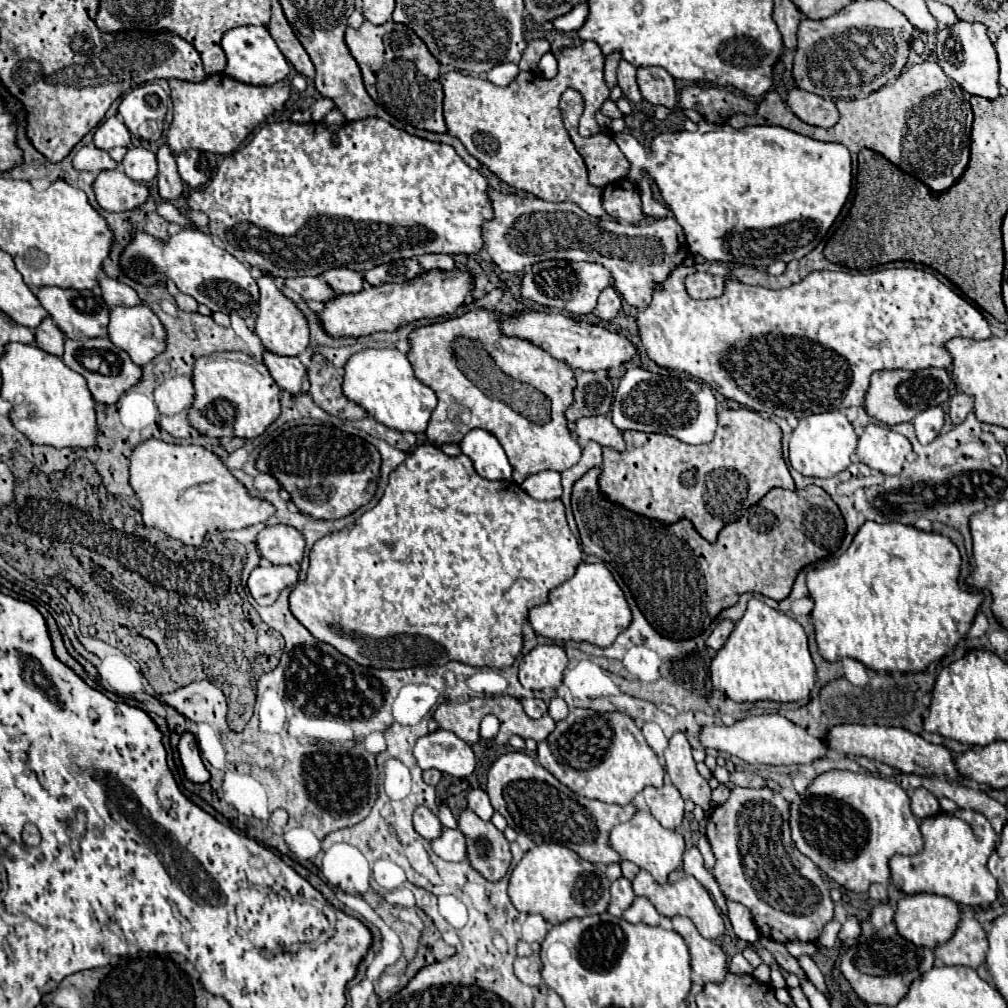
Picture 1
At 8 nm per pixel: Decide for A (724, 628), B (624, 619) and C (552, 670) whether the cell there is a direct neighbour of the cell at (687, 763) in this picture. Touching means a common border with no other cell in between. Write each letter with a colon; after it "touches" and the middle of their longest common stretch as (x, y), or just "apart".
A: apart
B: apart
C: apart

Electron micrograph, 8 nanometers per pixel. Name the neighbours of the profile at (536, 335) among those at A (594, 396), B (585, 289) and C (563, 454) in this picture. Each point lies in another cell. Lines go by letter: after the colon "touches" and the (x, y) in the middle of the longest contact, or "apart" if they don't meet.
A: touches (590, 370)
B: touches (567, 313)
C: touches (533, 344)

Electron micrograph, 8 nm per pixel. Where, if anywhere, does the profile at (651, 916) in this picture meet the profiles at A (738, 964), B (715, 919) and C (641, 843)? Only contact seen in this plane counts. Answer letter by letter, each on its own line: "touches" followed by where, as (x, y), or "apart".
A: apart
B: touches (651, 903)
C: apart

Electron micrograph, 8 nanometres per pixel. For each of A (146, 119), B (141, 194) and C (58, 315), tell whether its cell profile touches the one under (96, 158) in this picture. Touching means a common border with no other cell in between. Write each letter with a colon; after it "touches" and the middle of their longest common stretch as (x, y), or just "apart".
A: apart
B: touches (108, 169)
C: apart

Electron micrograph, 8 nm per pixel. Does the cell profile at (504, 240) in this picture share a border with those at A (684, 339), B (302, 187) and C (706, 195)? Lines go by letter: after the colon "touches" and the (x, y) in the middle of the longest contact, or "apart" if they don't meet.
A: touches (657, 287)
B: touches (487, 219)
C: touches (683, 234)

